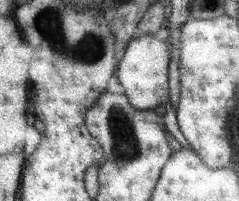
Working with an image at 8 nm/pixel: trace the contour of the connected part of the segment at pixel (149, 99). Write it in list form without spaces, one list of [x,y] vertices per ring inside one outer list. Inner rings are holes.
[[[137,35],[131,39],[125,47],[125,53],[121,61],[117,63],[117,79],[121,87],[125,89],[123,95],[129,95],[133,105],[143,111],[153,111],[159,105],[165,105],[169,101],[169,87],[171,87],[171,59],[169,45],[163,39],[163,35]]]

